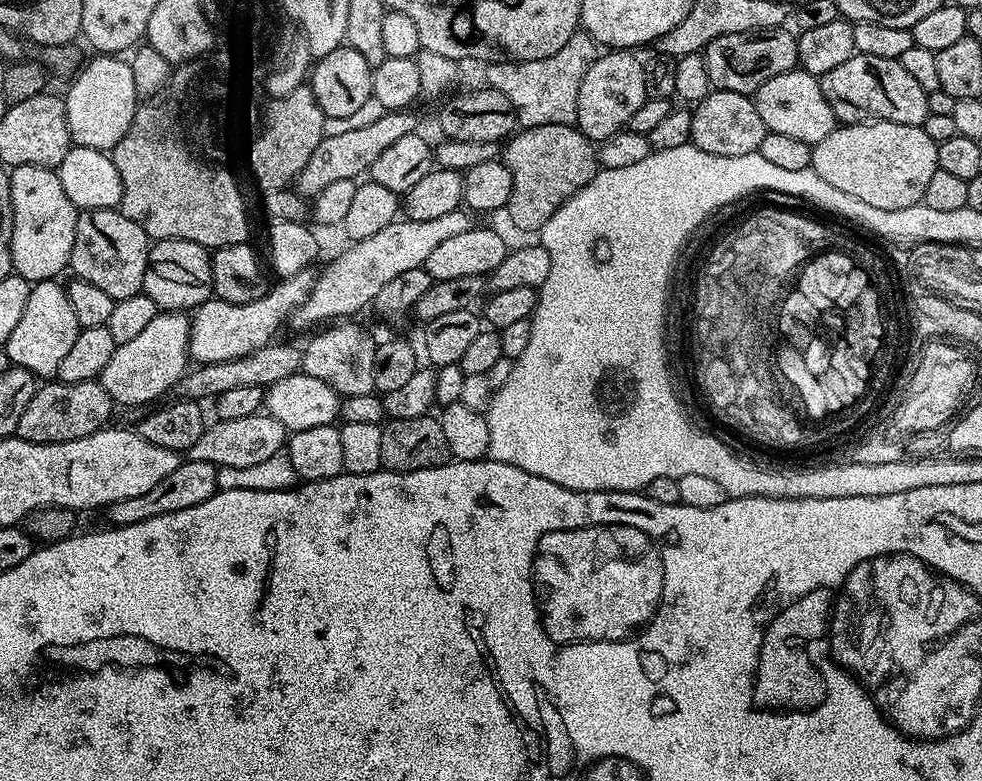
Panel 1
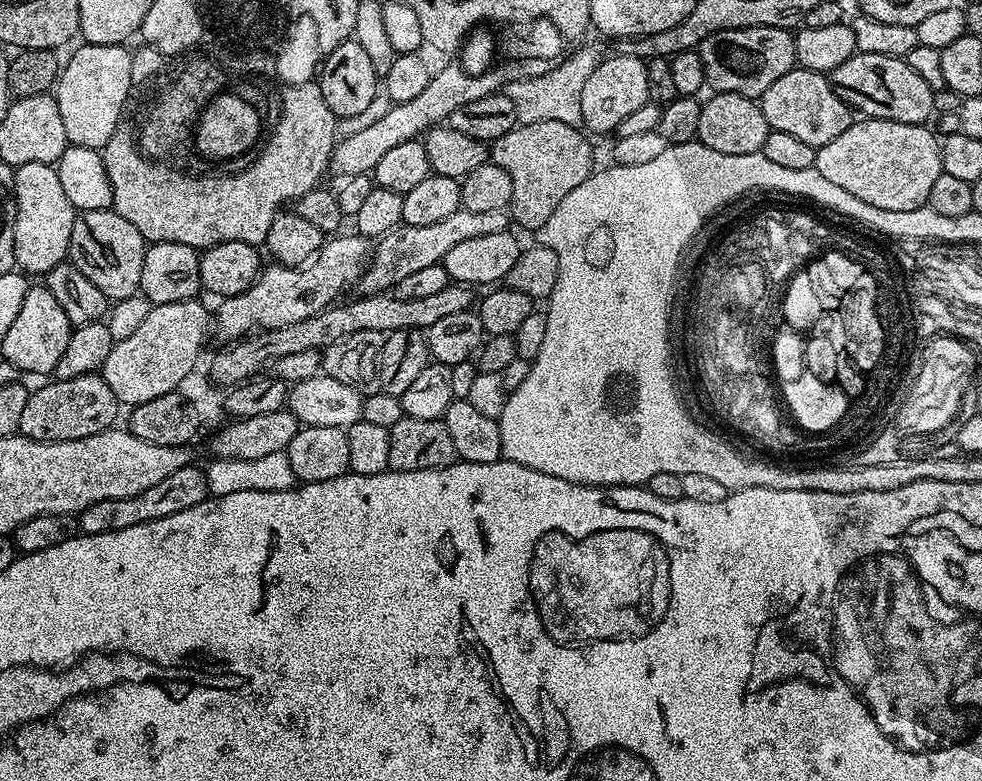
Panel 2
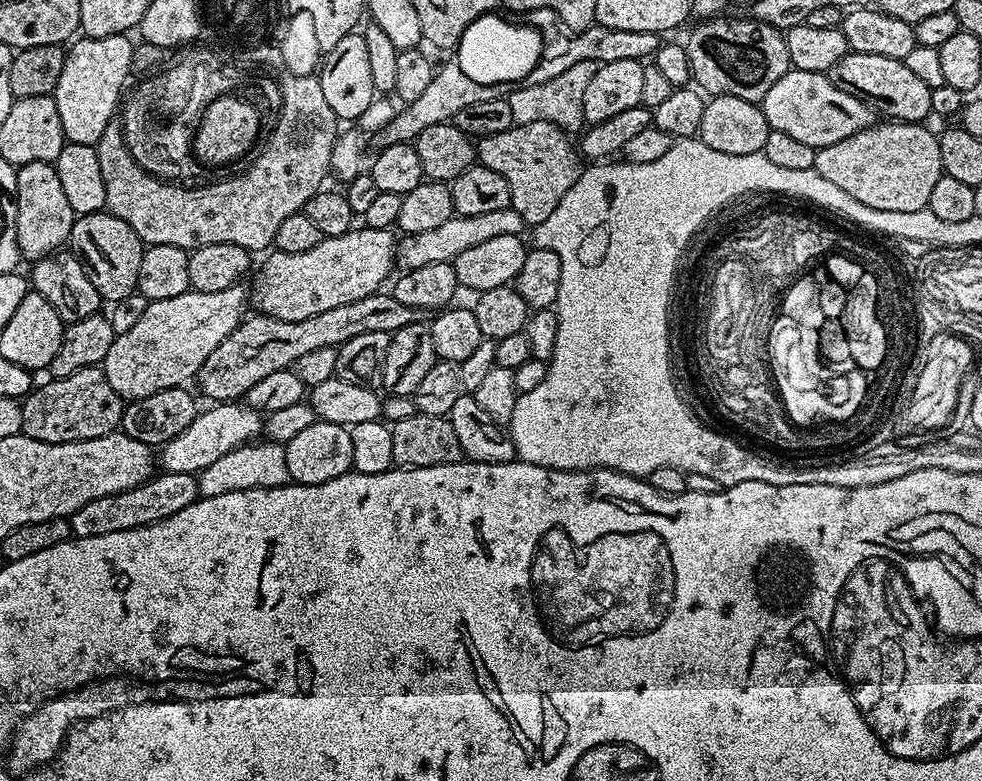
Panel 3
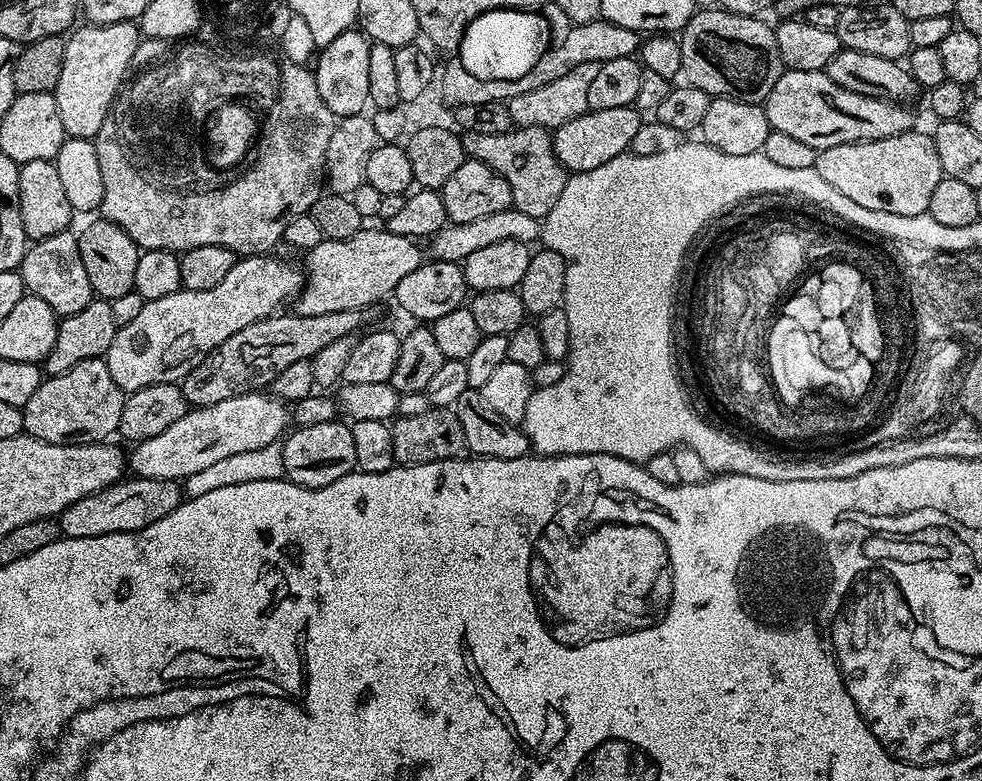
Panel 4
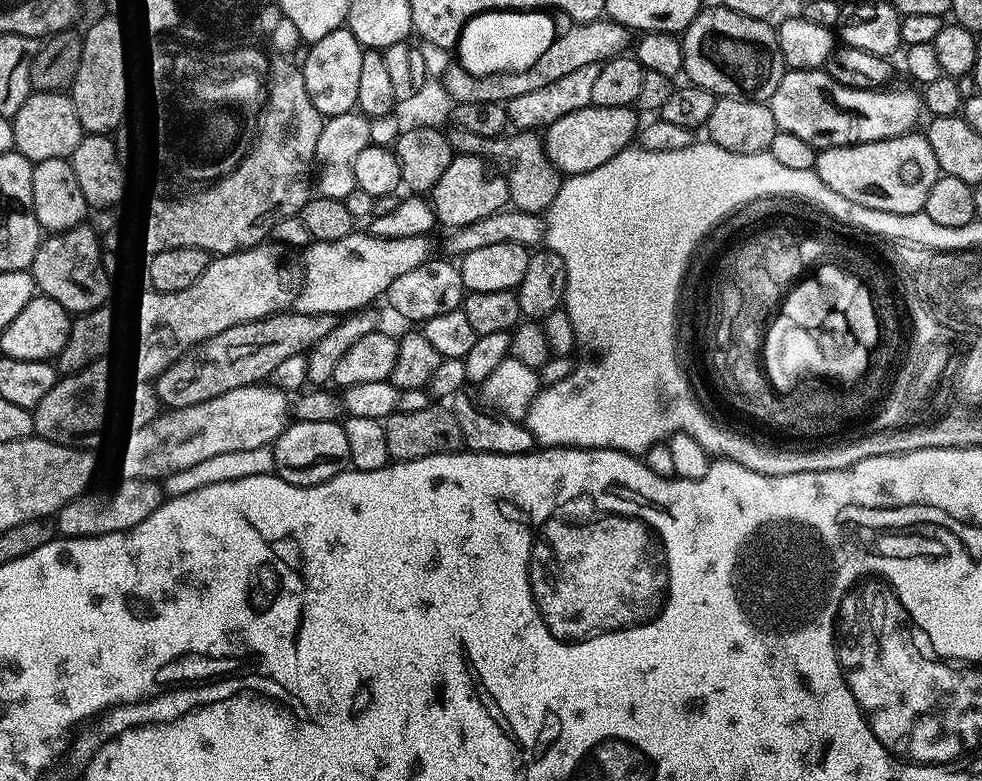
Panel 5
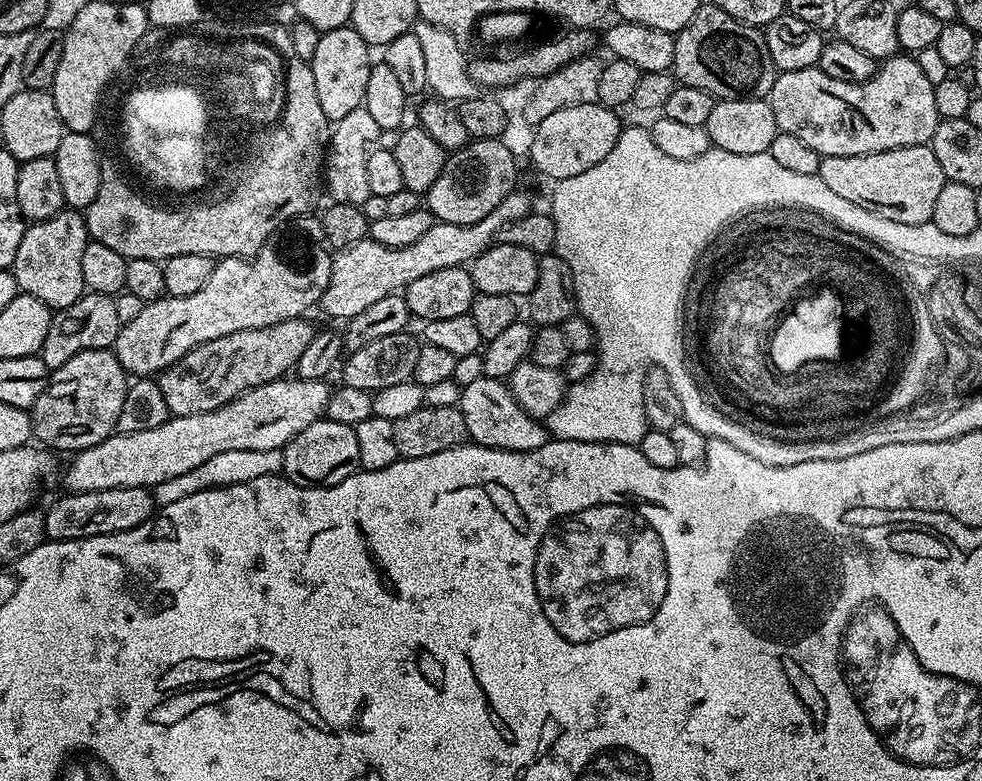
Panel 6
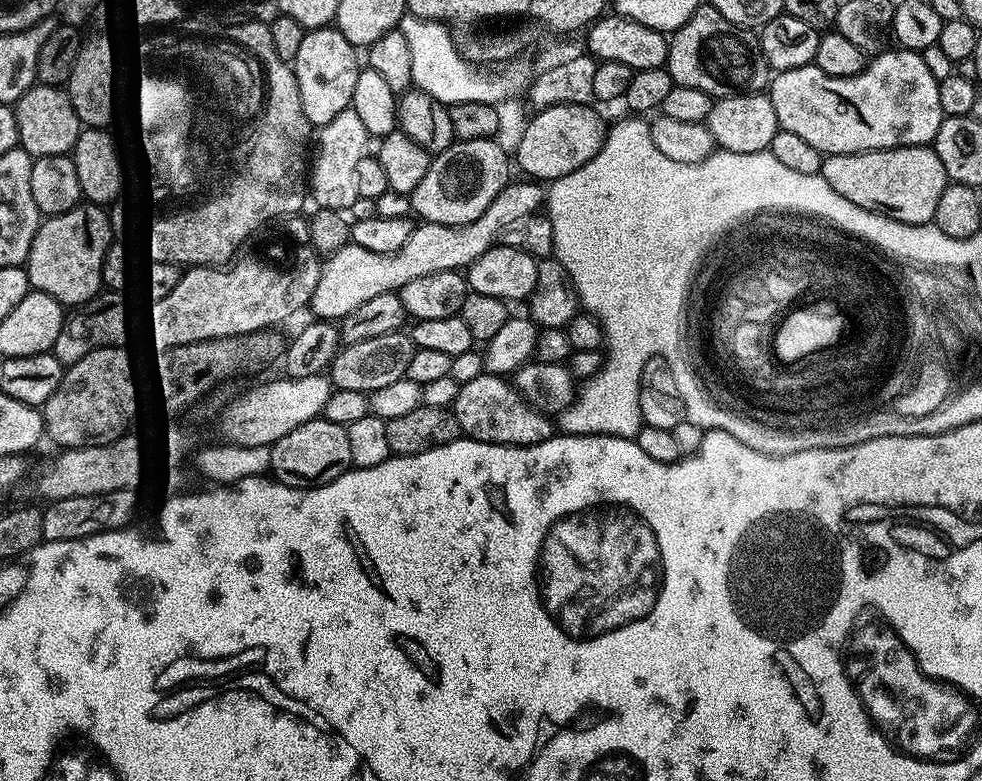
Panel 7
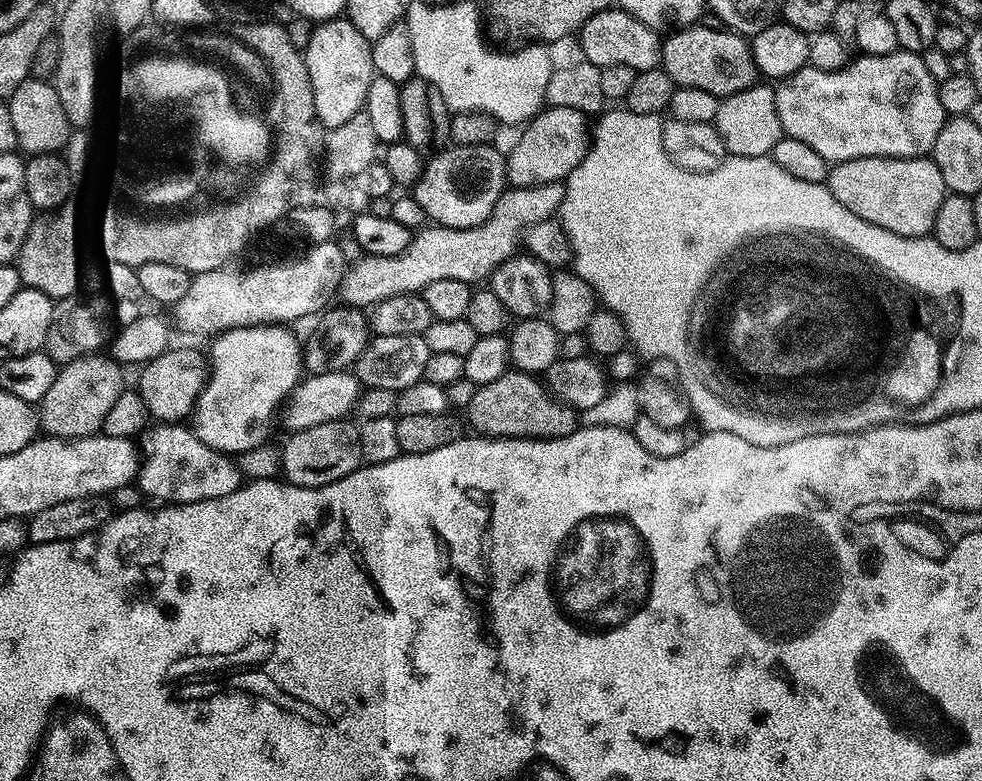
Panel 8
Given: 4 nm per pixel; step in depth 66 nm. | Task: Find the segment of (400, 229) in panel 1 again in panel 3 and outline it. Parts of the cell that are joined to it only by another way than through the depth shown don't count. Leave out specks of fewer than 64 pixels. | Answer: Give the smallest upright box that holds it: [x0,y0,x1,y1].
[395,208,525,270]

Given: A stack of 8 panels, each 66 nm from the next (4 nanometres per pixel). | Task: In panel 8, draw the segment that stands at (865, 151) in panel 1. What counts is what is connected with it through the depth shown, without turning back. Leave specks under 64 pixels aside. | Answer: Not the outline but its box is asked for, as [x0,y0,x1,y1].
[826,156,946,236]

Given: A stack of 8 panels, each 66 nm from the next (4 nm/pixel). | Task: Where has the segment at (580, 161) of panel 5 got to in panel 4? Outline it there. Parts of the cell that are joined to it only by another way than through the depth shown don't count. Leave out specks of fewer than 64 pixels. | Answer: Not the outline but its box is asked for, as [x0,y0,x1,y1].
[552,106,641,173]

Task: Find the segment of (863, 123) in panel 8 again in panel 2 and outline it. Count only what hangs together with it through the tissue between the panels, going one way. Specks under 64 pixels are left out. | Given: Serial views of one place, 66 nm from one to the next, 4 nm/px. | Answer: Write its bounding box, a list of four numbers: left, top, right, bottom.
[758,66,854,148]

